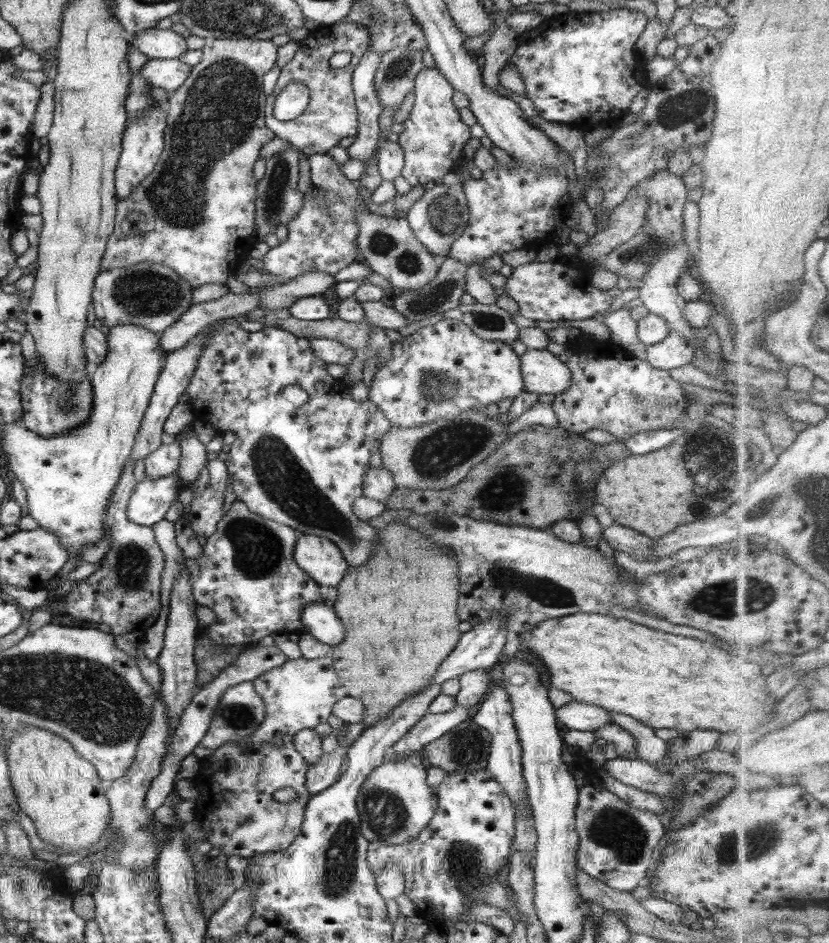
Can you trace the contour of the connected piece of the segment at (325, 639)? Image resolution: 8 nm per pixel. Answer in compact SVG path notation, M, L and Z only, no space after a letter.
M326 602L306 604L301 613L302 634L308 634L328 646L338 646L344 638L344 624Z

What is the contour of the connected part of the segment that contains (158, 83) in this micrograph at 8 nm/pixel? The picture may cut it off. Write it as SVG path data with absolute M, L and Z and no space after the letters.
M148 59L139 71L141 78L150 87L164 88L174 92L188 79L192 67L178 59Z

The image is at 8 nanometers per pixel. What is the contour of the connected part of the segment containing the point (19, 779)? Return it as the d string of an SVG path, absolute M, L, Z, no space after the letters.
M26 725L26 727L22 727L22 729L16 731L16 733L12 733L7 752L7 763L10 771L10 784L14 787L14 793L16 793L16 799L18 799L20 809L24 814L26 814L26 816L29 816L32 819L34 825L36 825L36 831L42 840L57 846L60 850L62 850L62 852L67 852L67 854L71 854L71 852L74 854L77 852L82 852L84 848L93 847L96 842L100 840L103 841L103 833L110 822L110 804L108 802L108 798L106 798L104 788L100 785L101 778L96 772L96 767L82 757L82 755L79 755L70 742L58 736L58 734L51 733L46 729Z

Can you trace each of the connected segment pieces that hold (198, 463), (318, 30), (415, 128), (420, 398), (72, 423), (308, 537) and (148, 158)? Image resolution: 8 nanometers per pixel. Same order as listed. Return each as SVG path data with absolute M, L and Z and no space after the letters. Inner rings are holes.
M188 432L178 443L181 446L181 461L177 473L179 478L182 478L186 489L189 489L200 472L204 470L208 453L206 446L194 432Z
M344 22L318 25L298 41L294 58L281 70L274 92L266 96L266 127L279 139L292 143L294 148L310 157L328 153L342 138L356 137L358 133L357 107L352 87L352 74L370 47L370 31L360 23ZM336 52L350 52L352 58L345 68L332 68L328 60ZM302 82L309 91L308 109L295 120L282 122L273 116L273 105L278 94L290 83Z
M435 67L425 68L419 72L415 79L414 106L408 119L404 123L404 132L399 134L398 144L403 149L405 165L401 175L414 186L425 185L428 182L440 183L442 176L448 172L459 170L468 159L462 155L464 145L471 140L471 131L469 127L462 122L459 110L453 104L453 95L455 89L446 81L446 78L440 74Z
M444 318L434 325L419 328L393 344L390 362L372 378L368 398L384 412L394 427L412 428L444 417L454 417L470 409L485 410L488 404L503 398L514 398L524 391L520 356L500 340L484 340L456 318Z
M38 360L32 367L24 365L21 390L22 417L20 417L20 423L42 438L54 438L54 436L68 434L70 430L76 430L78 426L82 426L86 418L90 418L94 393L92 393L89 378L80 383L66 383L54 377L50 371L46 371L46 365L42 365L42 361Z
M313 534L299 535L293 558L298 567L320 587L338 587L349 568L334 542Z
M164 102L150 106L139 120L129 120L121 141L121 154L115 170L115 193L118 199L127 198L134 188L144 181L154 170L161 153L164 151L164 130L166 130L167 112Z

